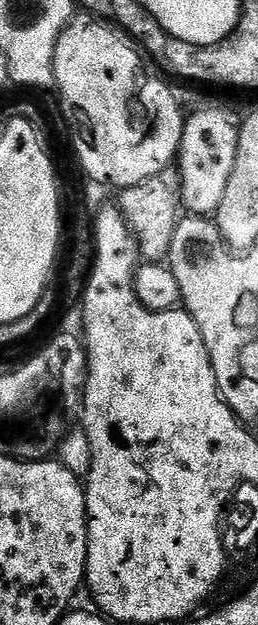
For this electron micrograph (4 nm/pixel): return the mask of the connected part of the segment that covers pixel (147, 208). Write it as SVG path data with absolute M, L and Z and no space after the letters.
M171 166L160 170L152 178L140 182L131 188L121 189L117 193L116 207L126 219L134 241L138 243L141 259L146 262L162 262L170 255L170 247L180 223L182 206L182 175L177 167Z

